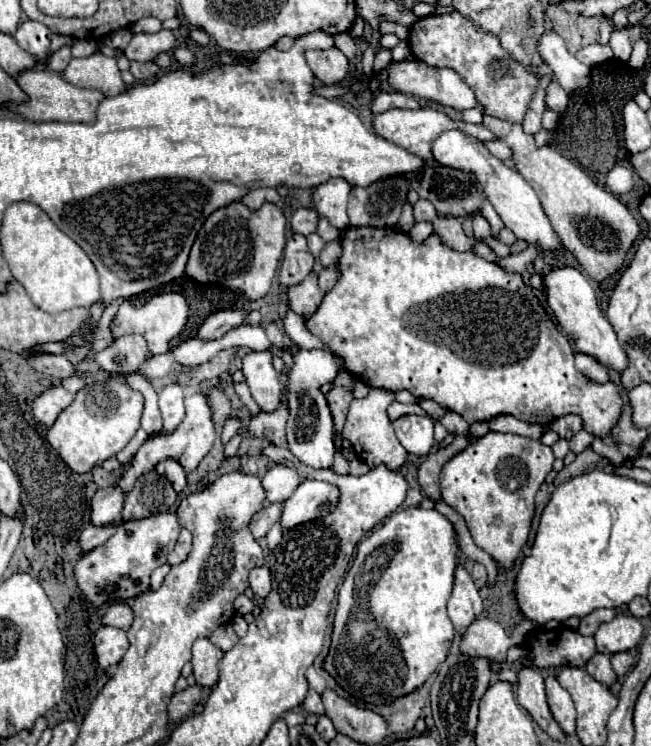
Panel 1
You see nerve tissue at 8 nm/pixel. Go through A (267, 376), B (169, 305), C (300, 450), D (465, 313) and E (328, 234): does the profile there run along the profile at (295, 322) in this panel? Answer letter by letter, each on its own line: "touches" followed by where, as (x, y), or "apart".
A: apart
B: apart
C: touches (313, 348)
D: touches (315, 335)
E: apart

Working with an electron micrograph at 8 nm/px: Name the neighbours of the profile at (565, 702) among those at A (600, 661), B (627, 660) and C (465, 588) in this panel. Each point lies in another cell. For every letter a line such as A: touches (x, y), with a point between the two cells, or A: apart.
A: apart
B: apart
C: apart

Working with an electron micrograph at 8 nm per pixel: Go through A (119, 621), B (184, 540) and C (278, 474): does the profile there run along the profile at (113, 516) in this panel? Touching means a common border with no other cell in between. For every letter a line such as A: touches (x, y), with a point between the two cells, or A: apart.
A: apart
B: apart
C: apart

